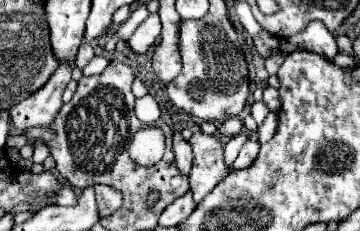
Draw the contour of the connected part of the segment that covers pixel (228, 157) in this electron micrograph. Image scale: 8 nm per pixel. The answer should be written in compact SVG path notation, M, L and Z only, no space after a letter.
M238 134L238 136L232 136L232 138L226 142L226 146L224 146L224 162L226 162L228 168L232 168L232 162L236 160L238 150L242 148L242 144L244 144L246 140L248 140L246 134Z

